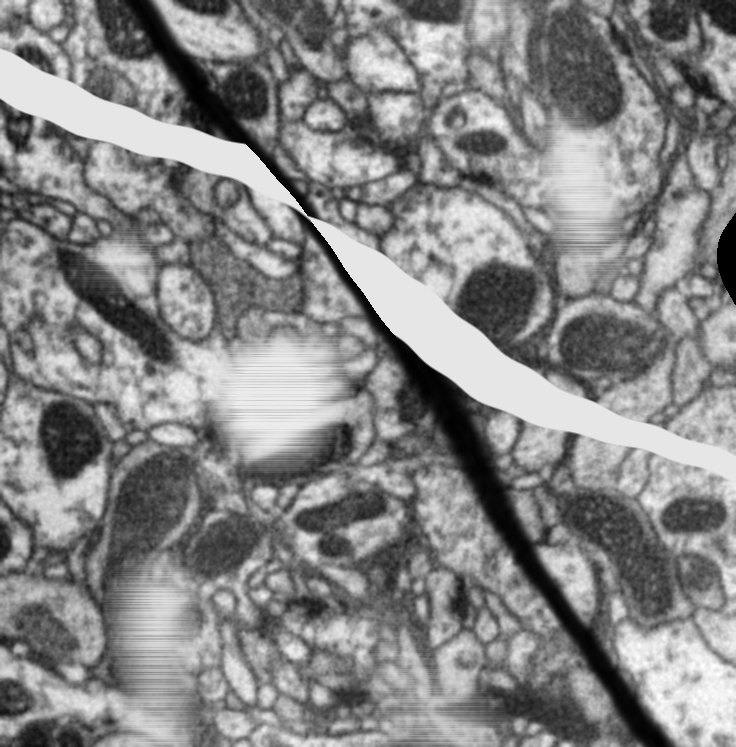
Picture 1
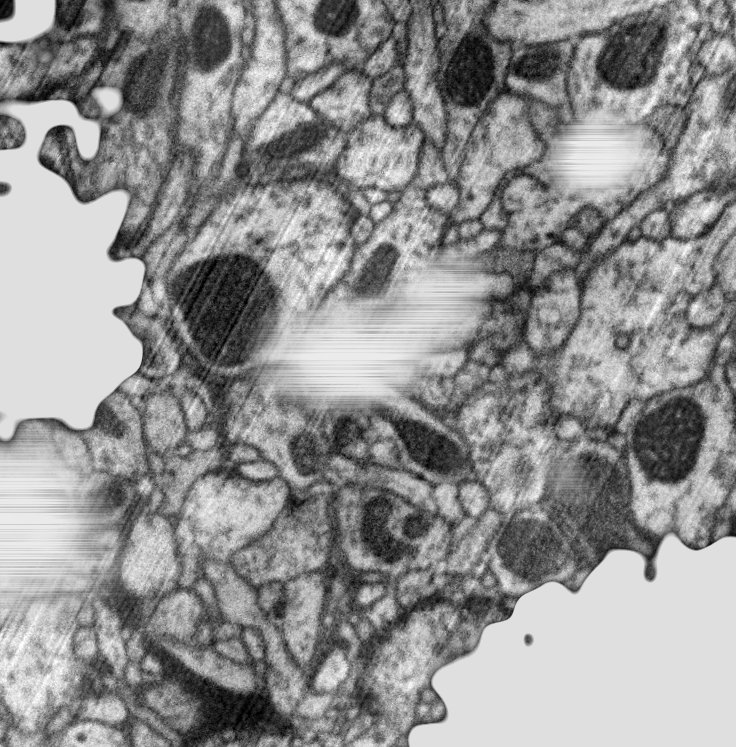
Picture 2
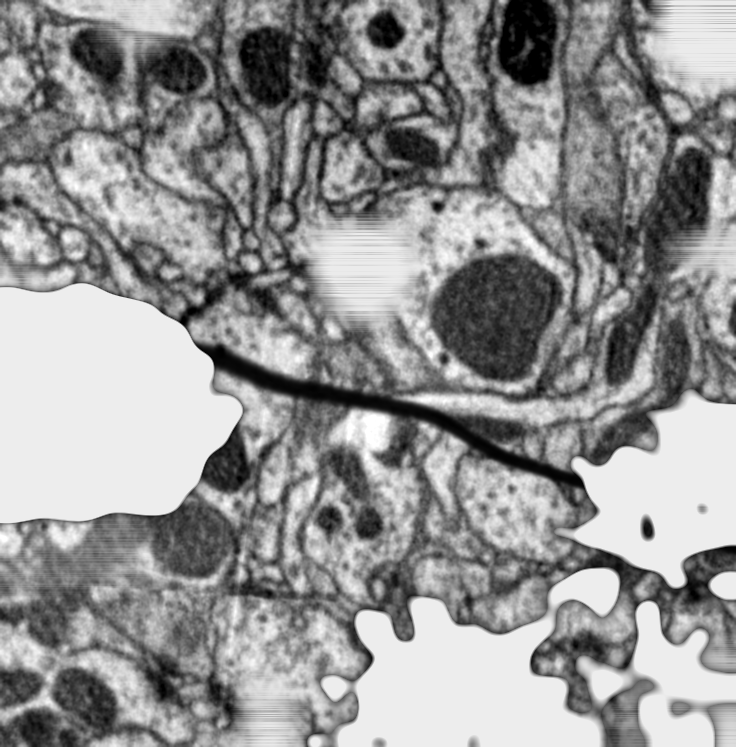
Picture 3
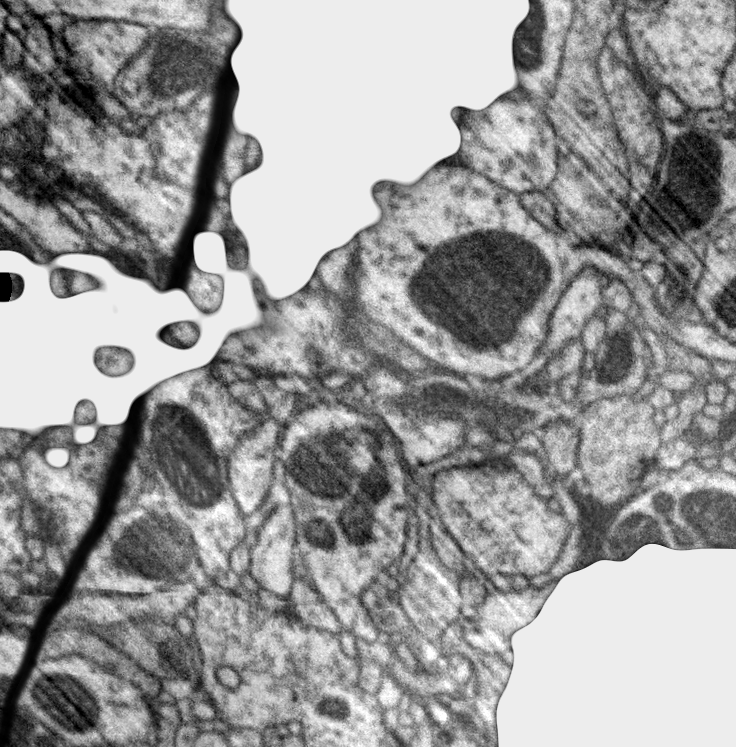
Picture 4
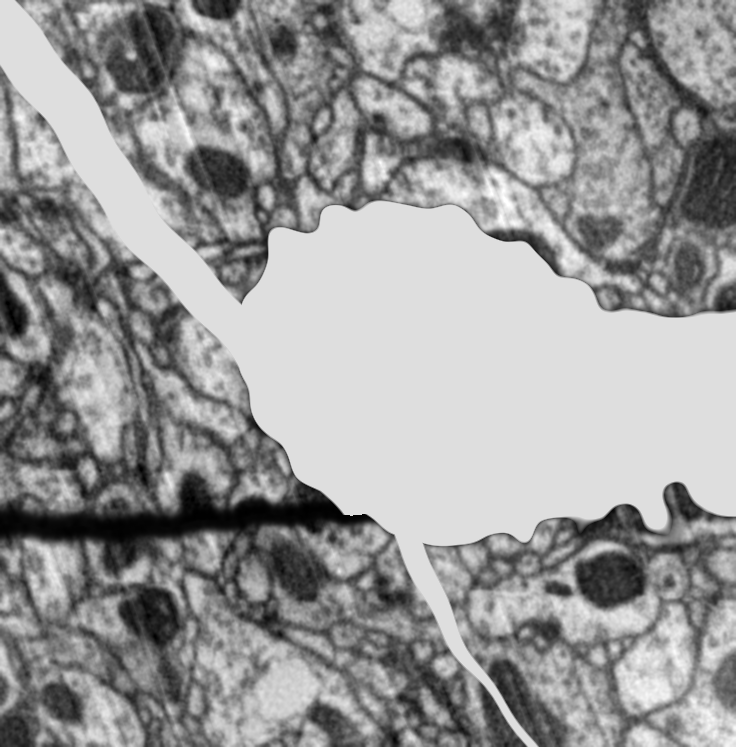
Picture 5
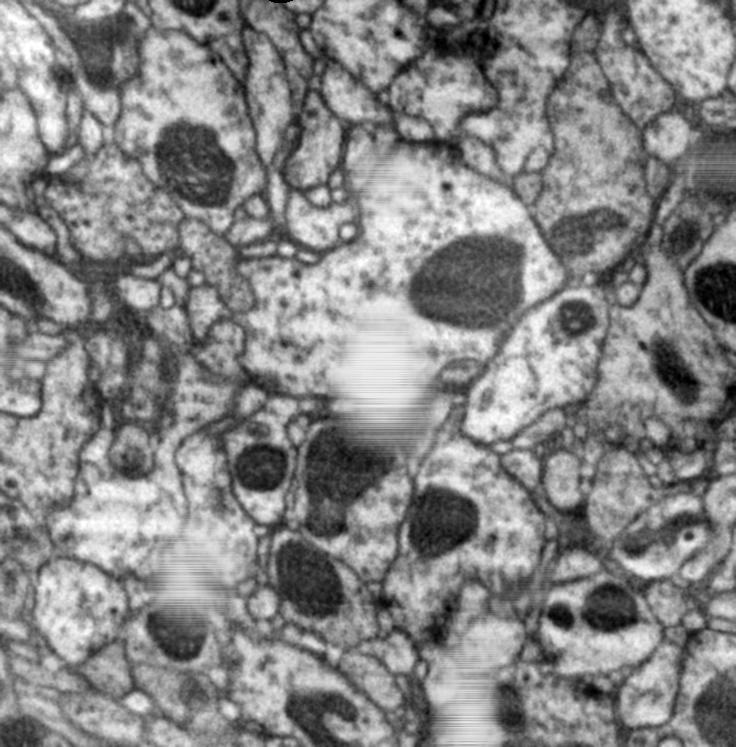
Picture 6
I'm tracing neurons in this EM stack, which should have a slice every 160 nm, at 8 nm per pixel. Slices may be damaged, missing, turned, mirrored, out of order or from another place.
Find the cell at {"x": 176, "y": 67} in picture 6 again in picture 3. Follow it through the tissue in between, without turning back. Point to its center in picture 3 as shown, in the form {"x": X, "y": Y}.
{"x": 169, "y": 155}

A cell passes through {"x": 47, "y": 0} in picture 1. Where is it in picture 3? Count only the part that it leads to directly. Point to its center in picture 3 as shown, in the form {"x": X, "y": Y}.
{"x": 11, "y": 81}

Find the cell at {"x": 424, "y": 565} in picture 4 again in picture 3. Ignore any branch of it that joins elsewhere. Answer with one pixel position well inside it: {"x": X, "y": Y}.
{"x": 437, "y": 583}

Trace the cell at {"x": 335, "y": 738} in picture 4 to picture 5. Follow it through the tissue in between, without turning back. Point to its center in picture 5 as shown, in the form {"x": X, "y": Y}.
{"x": 256, "y": 689}

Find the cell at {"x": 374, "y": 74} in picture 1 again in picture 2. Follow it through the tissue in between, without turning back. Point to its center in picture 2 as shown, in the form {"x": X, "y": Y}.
{"x": 311, "y": 85}

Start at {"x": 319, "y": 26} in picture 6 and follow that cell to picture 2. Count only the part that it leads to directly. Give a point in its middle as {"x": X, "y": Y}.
{"x": 329, "y": 14}

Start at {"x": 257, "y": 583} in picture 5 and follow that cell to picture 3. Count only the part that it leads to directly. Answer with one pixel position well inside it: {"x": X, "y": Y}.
{"x": 304, "y": 494}

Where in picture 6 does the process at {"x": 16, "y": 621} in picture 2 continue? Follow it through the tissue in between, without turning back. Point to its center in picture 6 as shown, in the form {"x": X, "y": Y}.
{"x": 646, "y": 700}

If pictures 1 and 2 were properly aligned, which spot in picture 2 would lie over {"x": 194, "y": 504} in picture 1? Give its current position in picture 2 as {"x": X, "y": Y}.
{"x": 544, "y": 501}

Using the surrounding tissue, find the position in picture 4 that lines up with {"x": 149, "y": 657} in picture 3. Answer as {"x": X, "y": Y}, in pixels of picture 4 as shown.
{"x": 133, "y": 659}

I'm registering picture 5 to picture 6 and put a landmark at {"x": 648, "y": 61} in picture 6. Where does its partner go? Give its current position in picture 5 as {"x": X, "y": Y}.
{"x": 661, "y": 61}

